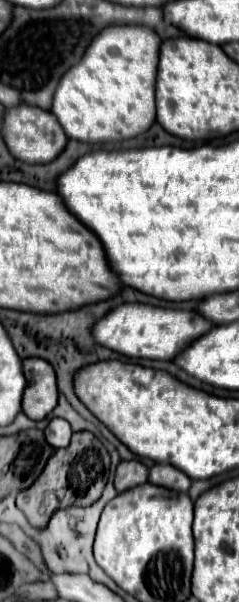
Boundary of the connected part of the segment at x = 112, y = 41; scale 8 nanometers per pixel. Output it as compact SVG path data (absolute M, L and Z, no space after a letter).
M107 26L89 46L85 58L69 70L53 96L51 112L59 118L65 134L79 142L121 142L147 132L155 122L153 82L157 78L157 54L161 38L145 26Z

